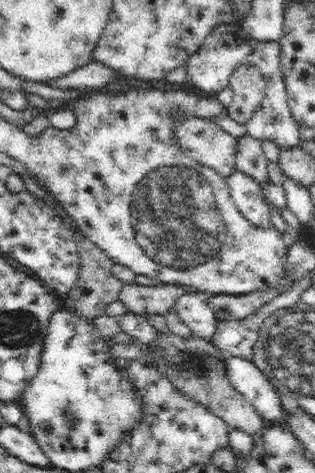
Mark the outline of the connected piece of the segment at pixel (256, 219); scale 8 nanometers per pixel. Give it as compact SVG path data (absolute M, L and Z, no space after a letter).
M235 171L227 178L227 185L236 207L252 225L262 230L274 226L270 205L264 198L261 182L242 171Z

